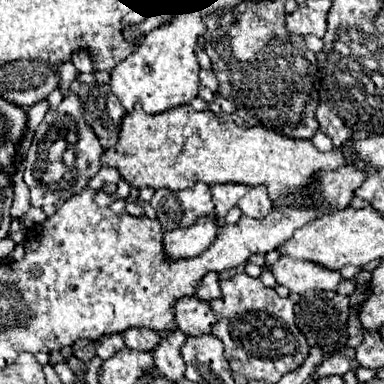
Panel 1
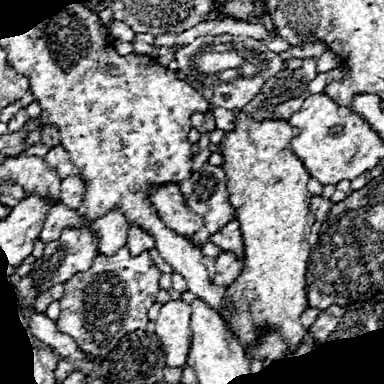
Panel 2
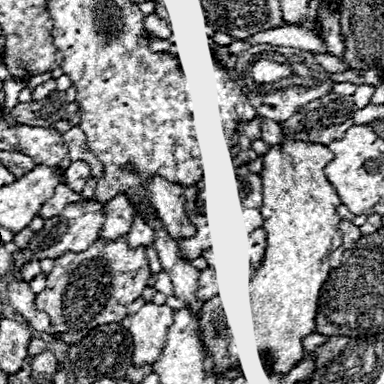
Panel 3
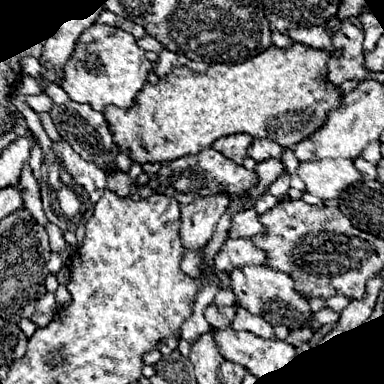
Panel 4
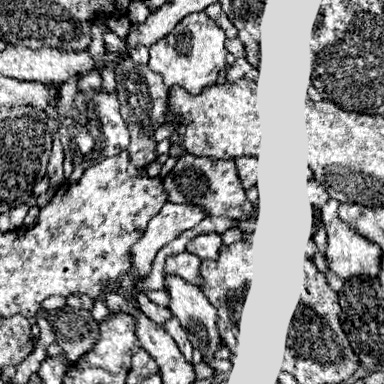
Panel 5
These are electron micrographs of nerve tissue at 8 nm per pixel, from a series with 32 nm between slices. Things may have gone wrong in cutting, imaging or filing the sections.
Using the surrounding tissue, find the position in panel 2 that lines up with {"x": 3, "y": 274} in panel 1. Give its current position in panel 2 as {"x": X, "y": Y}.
{"x": 99, "y": 40}

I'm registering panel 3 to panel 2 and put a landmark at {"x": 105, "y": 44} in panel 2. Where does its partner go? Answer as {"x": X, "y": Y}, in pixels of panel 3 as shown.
{"x": 141, "y": 38}

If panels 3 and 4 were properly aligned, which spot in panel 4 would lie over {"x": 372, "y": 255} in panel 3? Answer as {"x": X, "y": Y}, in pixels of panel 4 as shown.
{"x": 179, "y": 33}

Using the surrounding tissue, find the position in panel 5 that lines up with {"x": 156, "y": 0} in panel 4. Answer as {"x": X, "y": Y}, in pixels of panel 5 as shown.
{"x": 326, "y": 28}

